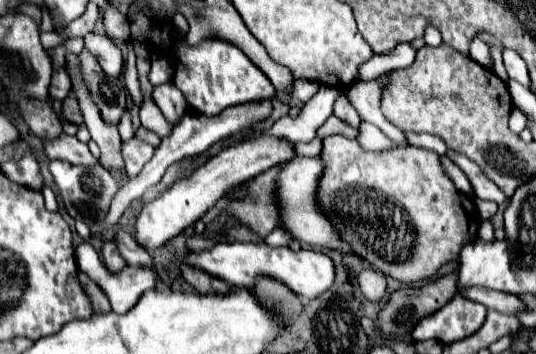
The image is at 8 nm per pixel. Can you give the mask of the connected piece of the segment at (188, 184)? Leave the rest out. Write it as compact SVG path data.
M259 135L259 137L247 139L247 141L241 141L237 145L223 149L219 155L215 155L211 161L199 167L191 177L177 181L165 195L147 203L141 209L141 215L135 225L137 243L149 251L155 247L161 247L171 237L183 233L191 223L199 221L227 191L257 177L269 167L291 161L293 157L295 157L293 143L283 137L273 137L273 135Z

